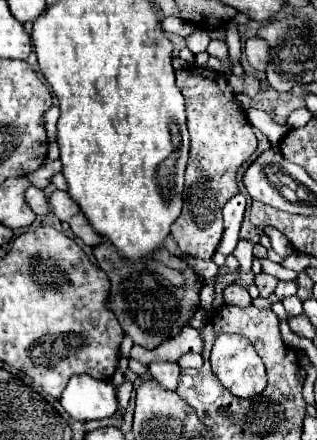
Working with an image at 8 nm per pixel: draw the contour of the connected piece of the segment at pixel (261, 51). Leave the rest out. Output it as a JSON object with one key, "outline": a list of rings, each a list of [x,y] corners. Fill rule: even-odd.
{"outline":[[[260,36],[248,38],[244,52],[246,52],[246,58],[254,70],[266,70],[268,58],[270,58],[270,46],[264,38],[260,38]]]}

